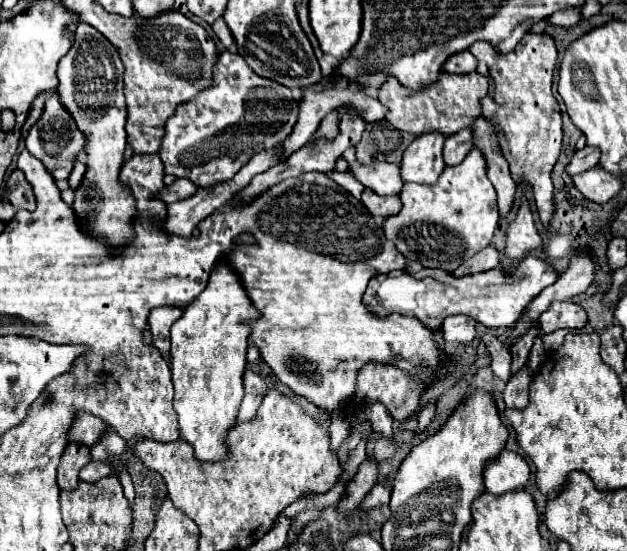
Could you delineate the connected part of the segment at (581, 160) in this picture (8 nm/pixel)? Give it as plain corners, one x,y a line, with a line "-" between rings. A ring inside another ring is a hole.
587,145
575,153
573,161
567,165
567,173
569,175
577,175
577,173
583,173
583,171
599,165
600,155
601,152
598,148

